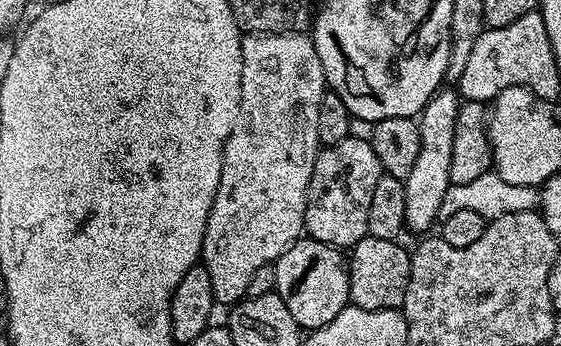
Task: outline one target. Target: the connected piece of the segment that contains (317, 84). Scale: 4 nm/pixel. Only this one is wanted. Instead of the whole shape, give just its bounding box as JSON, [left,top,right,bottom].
[201,33,328,307]

